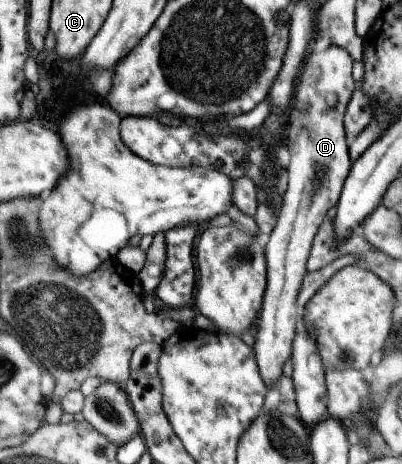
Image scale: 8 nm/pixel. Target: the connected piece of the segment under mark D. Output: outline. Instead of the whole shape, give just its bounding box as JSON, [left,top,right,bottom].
[253,43,357,388]

